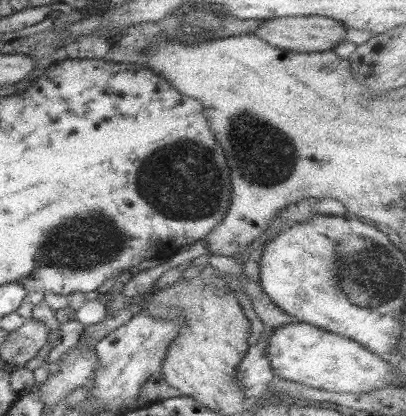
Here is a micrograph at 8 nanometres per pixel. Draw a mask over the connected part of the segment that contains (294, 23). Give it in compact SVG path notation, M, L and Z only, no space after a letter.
M280 17L279 19L265 20L254 34L276 48L299 53L317 53L334 50L345 39L346 30L347 27L343 22L328 17Z

